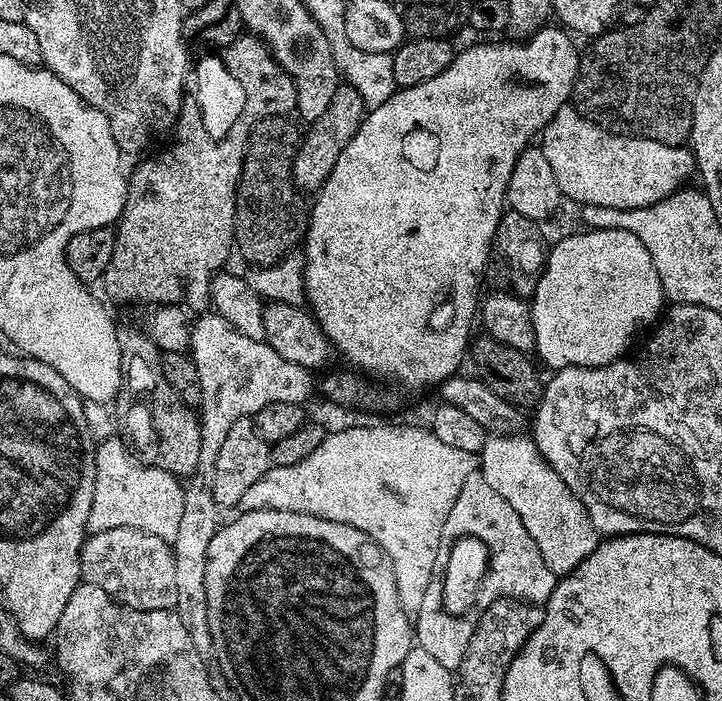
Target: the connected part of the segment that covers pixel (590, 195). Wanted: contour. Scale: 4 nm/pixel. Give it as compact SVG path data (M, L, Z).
M565 106L558 110L558 114L554 114L554 118L550 118L550 122L544 127L544 131L538 140L538 147L546 154L546 159L550 161L550 167L554 169L554 178L558 178L558 186L560 187L561 197L577 200L577 205L589 204L590 206L602 206L603 208L645 208L651 204L657 204L660 200L674 195L689 183L688 180L693 179L696 172L696 158L692 155L687 147L667 144L665 148L660 148L662 142L656 144L644 144L644 140L618 140L606 136L603 132L599 132L596 128L592 128L592 124L583 112L572 106Z

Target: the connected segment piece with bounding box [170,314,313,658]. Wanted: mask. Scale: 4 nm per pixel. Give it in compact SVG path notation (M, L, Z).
M215 314L200 316L197 320L195 317L191 329L190 355L200 383L200 453L196 471L184 484L182 523L178 525L178 534L170 547L178 585L178 602L174 610L178 618L182 618L182 626L186 628L186 634L190 634L190 642L194 642L194 650L208 658L212 656L214 638L210 638L210 612L206 602L206 562L210 538L214 538L222 523L222 509L216 503L214 487L218 450L222 450L222 442L226 442L226 434L230 434L234 422L254 418L264 406L271 403L303 405L312 392L313 373L302 366L294 366L294 362L286 362L267 340L246 338L246 334Z

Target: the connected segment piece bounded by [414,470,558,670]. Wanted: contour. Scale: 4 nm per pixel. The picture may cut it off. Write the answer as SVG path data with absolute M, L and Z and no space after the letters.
M477 470L462 482L462 490L458 498L454 498L454 506L450 506L450 515L446 518L446 526L442 526L442 538L438 558L434 562L433 580L426 586L426 595L422 601L422 610L414 614L414 640L422 650L426 650L439 663L451 670L459 669L464 660L466 650L470 646L470 638L466 623L455 621L451 614L442 610L440 605L442 585L439 579L445 571L445 553L448 552L448 540L460 534L472 534L474 538L488 548L488 573L486 574L486 596L494 600L511 598L525 604L547 604L554 590L557 577L550 566L546 566L542 558L542 550L530 538L530 533L522 524L517 511L506 502L483 480L483 474Z

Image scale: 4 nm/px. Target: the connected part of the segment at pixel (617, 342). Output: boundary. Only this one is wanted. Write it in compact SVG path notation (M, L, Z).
M592 228L591 230L581 231L574 233L573 236L562 237L553 248L551 245L547 249L544 272L540 276L540 281L535 292L530 297L532 329L534 330L534 338L536 339L534 352L538 360L538 355L540 355L541 361L539 360L539 363L545 369L548 367L548 370L555 370L557 368L601 368L607 364L614 363L629 351L627 348L635 342L636 335L643 328L649 327L648 329L651 329L661 319L662 313L666 308L664 287L658 278L658 270L654 270L654 262L650 258L650 250L646 250L646 246L642 246L642 241L634 238L634 234L630 234L630 230L622 230L621 228Z

